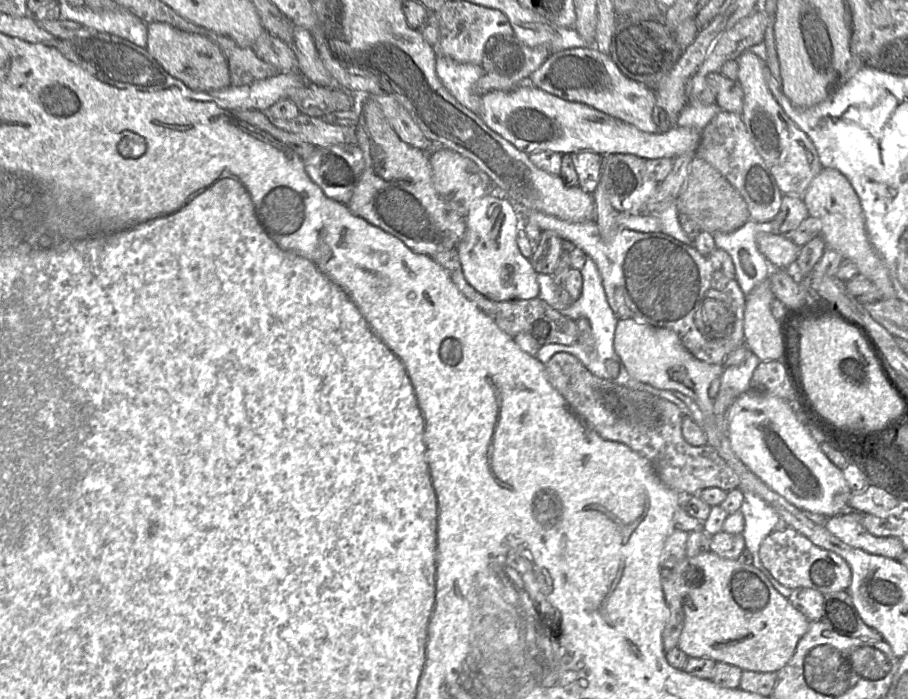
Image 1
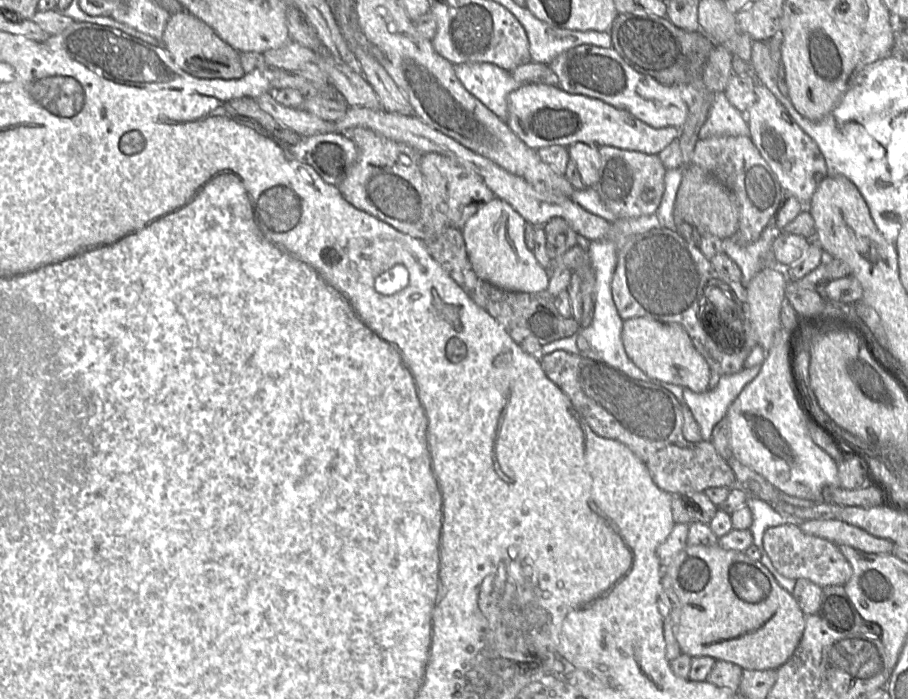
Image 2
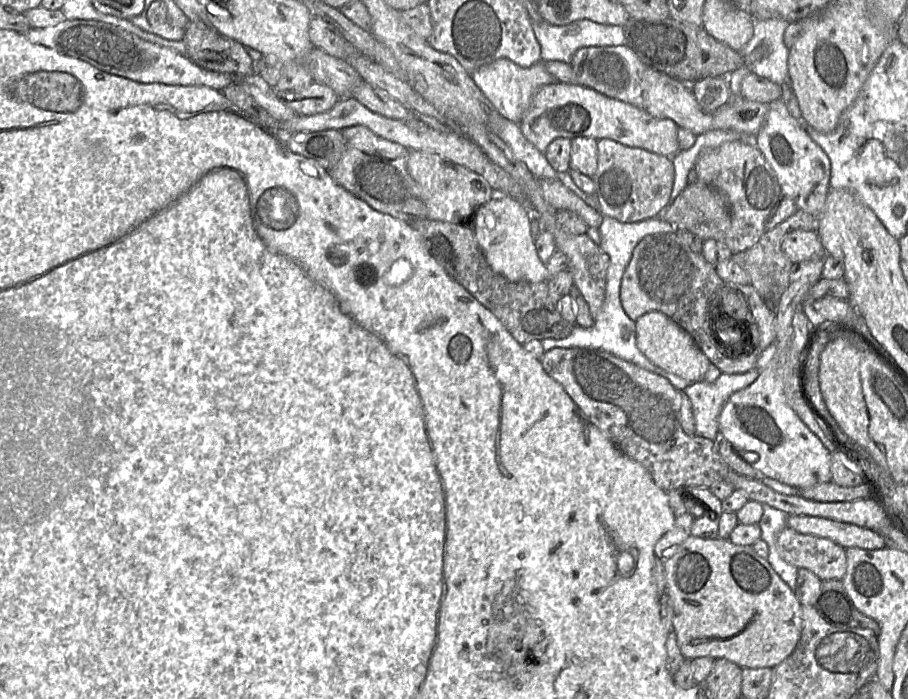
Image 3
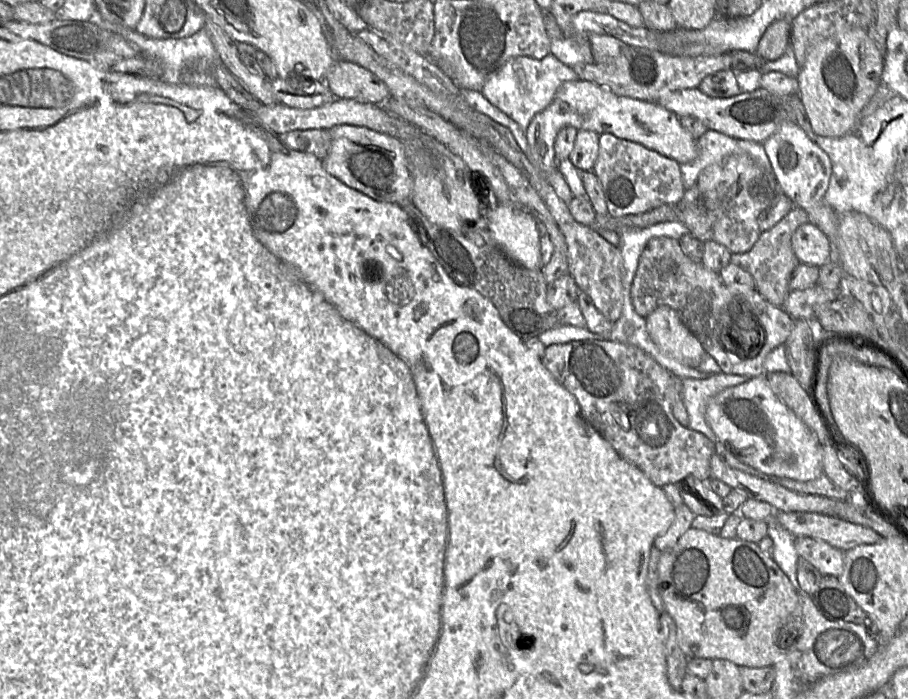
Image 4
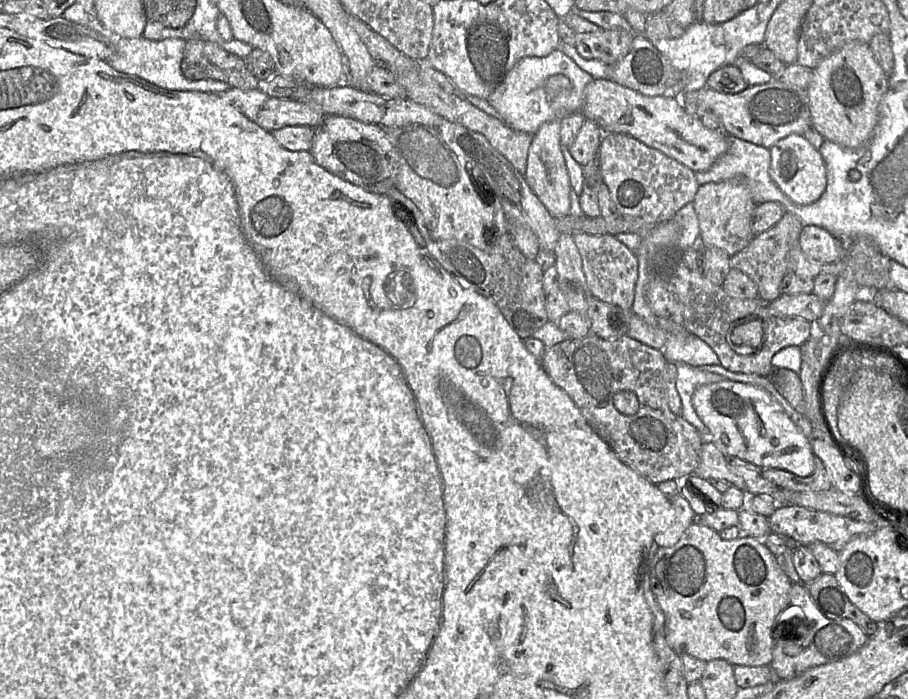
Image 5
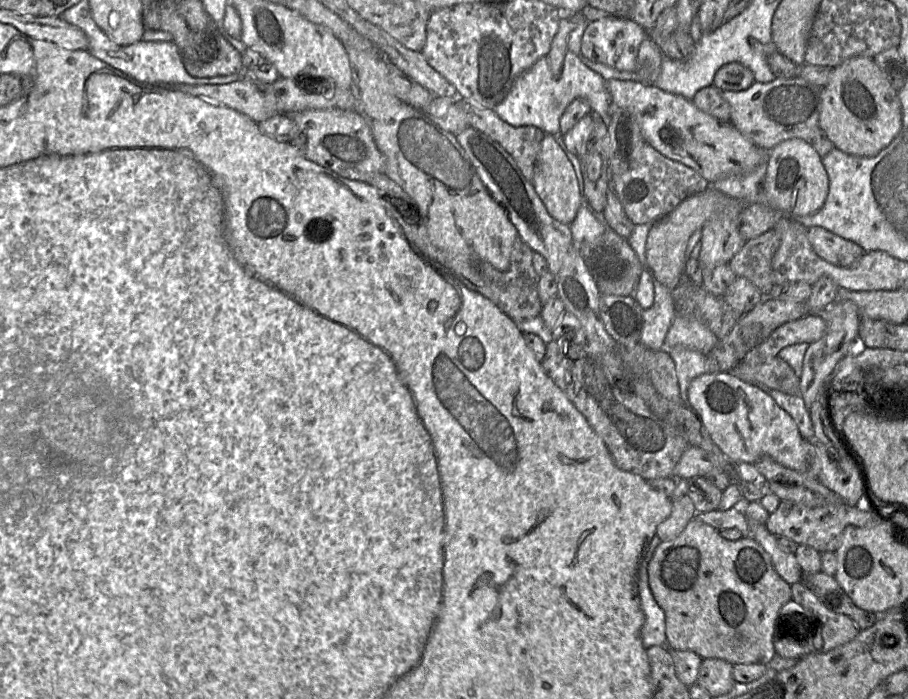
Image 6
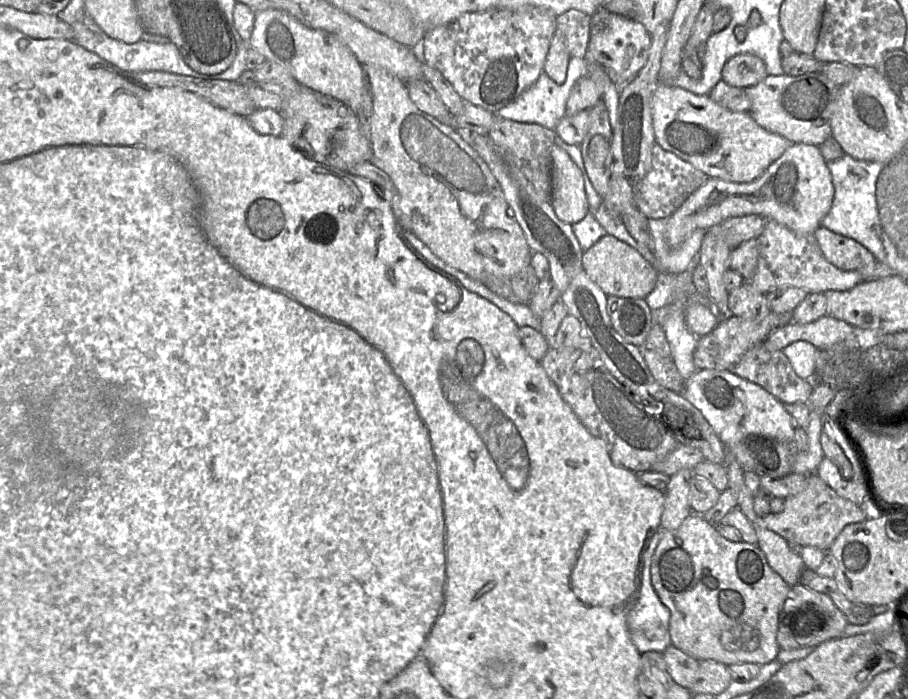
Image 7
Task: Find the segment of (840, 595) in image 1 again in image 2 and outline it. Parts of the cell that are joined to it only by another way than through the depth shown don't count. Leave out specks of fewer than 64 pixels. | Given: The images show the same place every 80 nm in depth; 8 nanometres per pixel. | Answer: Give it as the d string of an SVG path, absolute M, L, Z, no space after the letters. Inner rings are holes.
M830 585L821 588L821 600L816 614L831 629L845 633L881 636L881 627L860 616L847 595L844 585Z

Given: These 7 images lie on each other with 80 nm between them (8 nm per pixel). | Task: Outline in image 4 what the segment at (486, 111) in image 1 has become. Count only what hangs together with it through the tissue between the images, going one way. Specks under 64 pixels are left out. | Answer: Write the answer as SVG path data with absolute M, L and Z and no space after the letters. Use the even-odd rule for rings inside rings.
M575 80L563 83L552 102L537 113L524 131L528 140L528 160L542 175L558 168L554 143L559 131L573 126L578 130L611 133L618 138L639 143L679 164L693 161L698 155L697 139L680 122L680 117L654 101L618 96L591 81Z

